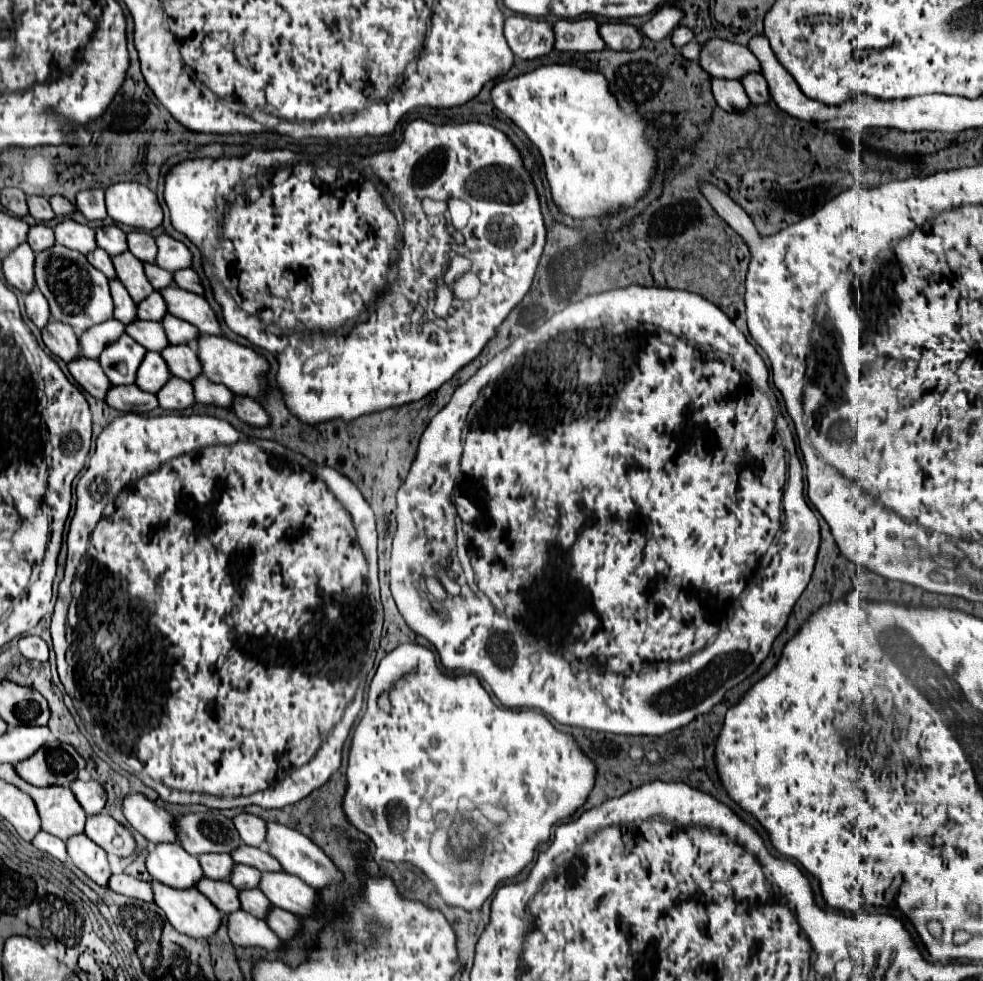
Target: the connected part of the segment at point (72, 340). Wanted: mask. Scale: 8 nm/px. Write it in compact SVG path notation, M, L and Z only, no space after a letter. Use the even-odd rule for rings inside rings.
M49 320L47 328L41 330L41 336L43 336L45 346L55 356L59 356L63 362L73 360L79 354L77 336L75 336L75 332L67 324L61 324L57 320Z

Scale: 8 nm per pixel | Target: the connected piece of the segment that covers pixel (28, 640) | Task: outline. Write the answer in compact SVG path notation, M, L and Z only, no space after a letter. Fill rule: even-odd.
M39 636L21 638L19 640L19 650L29 660L41 660L41 662L49 660L49 648L47 648L45 640L41 640Z

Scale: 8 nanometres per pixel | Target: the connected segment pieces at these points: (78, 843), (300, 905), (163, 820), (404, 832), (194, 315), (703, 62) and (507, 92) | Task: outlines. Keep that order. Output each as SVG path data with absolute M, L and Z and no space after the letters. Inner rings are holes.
M85 834L71 836L65 844L67 844L67 854L73 860L73 864L99 886L107 886L111 872L109 872L105 852Z
M263 872L259 890L271 900L273 906L293 914L311 914L317 904L317 892L303 880L287 872Z
M131 792L123 800L123 814L127 822L143 834L149 842L177 842L173 832L173 818L169 812L151 802L145 794Z
M410 643L389 652L379 662L373 676L365 716L359 720L351 740L343 810L349 822L373 840L375 860L409 862L433 880L437 892L449 906L479 910L499 882L515 878L531 862L537 844L549 840L551 826L557 820L571 816L585 802L593 782L595 764L577 748L569 734L555 730L543 714L533 710L517 712L497 708L479 678L454 675L449 678L438 670L433 652ZM383 692L391 692L391 714L379 710L378 698ZM461 800L469 800L473 806L489 804L485 806L487 818L495 820L499 826L499 834L493 838L493 850L487 854L489 860L481 866L481 870L475 870L475 866L459 866L457 856L451 854L451 848L447 852L447 862L439 862L431 856L431 836L437 830L437 814L445 812L445 820L455 818Z
M167 286L167 288L159 290L159 294L163 296L169 314L183 318L185 322L193 324L199 332L221 336L219 322L203 296L193 294L193 292L185 292L177 286Z
M711 38L701 46L699 66L711 78L741 78L747 72L759 72L759 60L747 46L733 44L729 40Z
M561 64L541 66L517 78L497 82L491 90L491 100L495 108L511 118L541 150L553 200L569 216L607 216L609 212L627 208L627 192L645 194L645 190L649 188L657 154L655 148L645 142L645 122L635 112L629 116L621 116L621 112L617 112L617 102L609 94L603 74Z

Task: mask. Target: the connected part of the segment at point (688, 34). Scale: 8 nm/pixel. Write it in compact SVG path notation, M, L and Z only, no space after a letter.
M677 26L673 32L671 32L671 42L675 44L675 48L681 48L683 44L691 42L693 40L693 32L687 28L687 26Z

